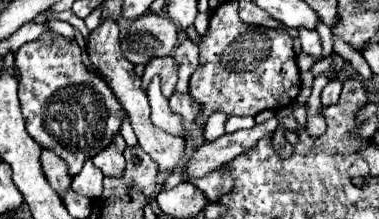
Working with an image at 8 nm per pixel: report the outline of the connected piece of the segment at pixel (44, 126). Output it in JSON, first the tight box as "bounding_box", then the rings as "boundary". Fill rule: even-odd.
{"bounding_box":[16,32,124,174],"boundary":[[[44,32],[40,38],[24,44],[16,52],[16,66],[20,70],[18,96],[22,104],[22,114],[26,118],[26,130],[42,148],[50,148],[60,158],[64,158],[70,166],[70,174],[78,174],[82,170],[82,164],[94,158],[102,148],[106,148],[120,128],[124,110],[120,108],[114,92],[102,78],[82,66],[80,46],[76,42],[68,42],[54,32]]]}

